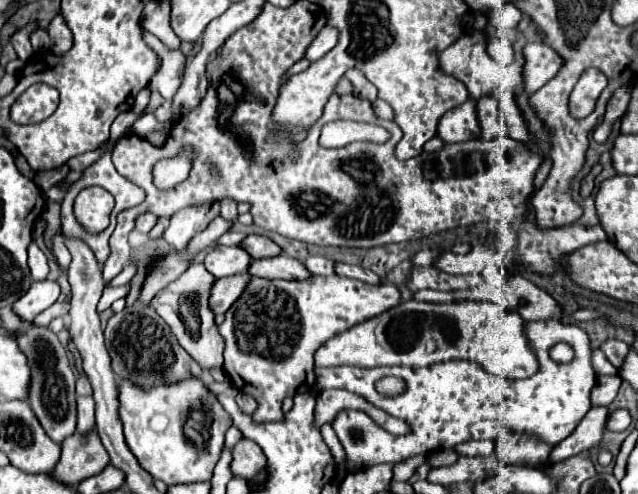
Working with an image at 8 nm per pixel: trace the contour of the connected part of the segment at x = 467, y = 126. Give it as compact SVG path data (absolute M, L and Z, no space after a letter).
M468 98L464 104L452 108L438 122L438 136L450 142L464 142L480 136L480 126L476 120L476 100Z

